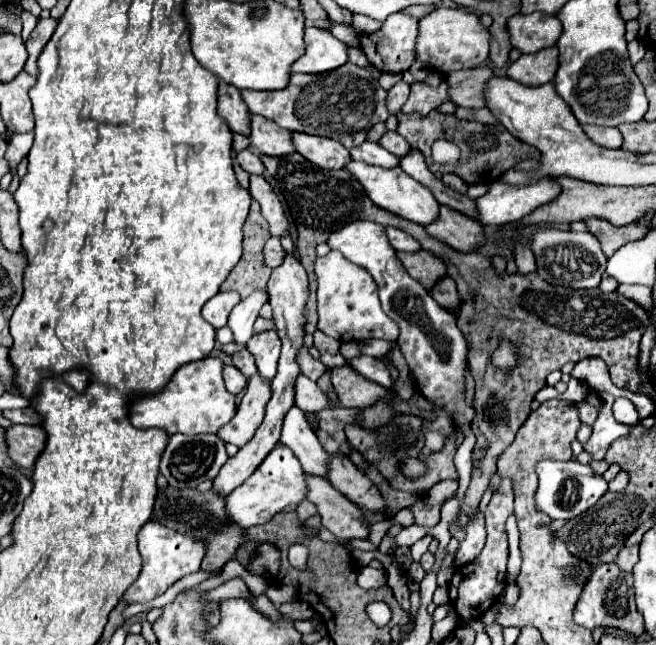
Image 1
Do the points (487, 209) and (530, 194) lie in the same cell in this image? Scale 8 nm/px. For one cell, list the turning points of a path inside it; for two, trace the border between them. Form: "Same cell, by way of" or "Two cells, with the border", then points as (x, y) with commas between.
Same cell, by way of (524, 196)

